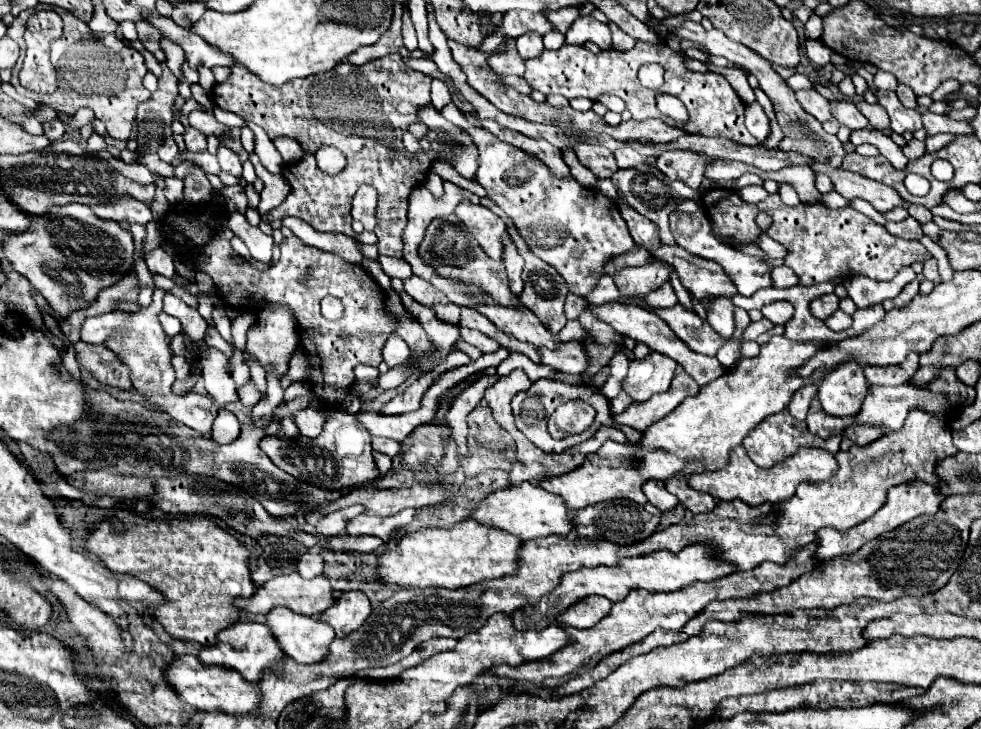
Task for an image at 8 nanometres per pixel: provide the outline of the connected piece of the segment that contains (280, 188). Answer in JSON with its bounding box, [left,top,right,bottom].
[249,152,290,216]

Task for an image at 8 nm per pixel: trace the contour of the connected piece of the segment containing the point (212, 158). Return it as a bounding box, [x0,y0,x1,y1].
[182,152,221,174]

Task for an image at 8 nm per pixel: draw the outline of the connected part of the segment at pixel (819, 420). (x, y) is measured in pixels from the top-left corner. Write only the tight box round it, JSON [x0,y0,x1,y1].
[806,398,844,438]

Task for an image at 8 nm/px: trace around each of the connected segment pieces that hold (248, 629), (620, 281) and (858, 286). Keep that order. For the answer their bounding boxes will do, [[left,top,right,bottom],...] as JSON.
[[198,622,286,682],[614,258,673,294],[844,268,916,308]]

